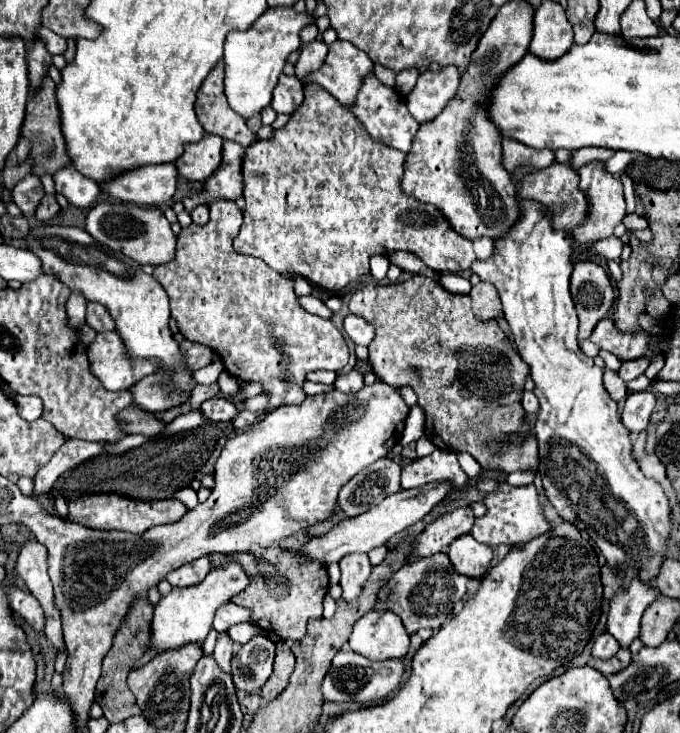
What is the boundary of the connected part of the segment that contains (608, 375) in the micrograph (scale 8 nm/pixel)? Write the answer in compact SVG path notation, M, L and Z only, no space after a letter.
M607 369L603 381L605 381L605 389L609 391L609 395L611 395L615 401L621 401L621 399L627 395L627 387L625 387L623 379L621 379L615 371Z

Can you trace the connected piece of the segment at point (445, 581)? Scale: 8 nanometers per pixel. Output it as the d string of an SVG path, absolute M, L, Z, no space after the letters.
M437 553L415 563L407 563L397 573L393 573L393 577L387 583L389 593L385 593L383 597L381 589L373 609L375 611L385 609L399 615L407 633L415 633L425 627L439 629L445 623L445 619L455 611L455 605L461 601L461 597L465 595L467 581L469 581L467 577L457 575L453 571L453 565L445 553Z

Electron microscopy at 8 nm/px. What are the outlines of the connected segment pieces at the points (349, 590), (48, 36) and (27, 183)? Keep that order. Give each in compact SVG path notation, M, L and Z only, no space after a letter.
M353 553L353 555L343 557L339 567L341 567L339 585L343 589L341 599L351 603L361 595L361 589L365 587L365 581L369 579L369 573L371 573L369 557L363 553Z
M41 29L39 31L39 39L43 41L43 45L47 47L47 51L51 55L63 55L67 51L67 41L61 35L55 35L51 29Z
M27 175L23 181L19 181L13 189L13 203L23 211L23 215L33 215L37 205L41 203L45 191L39 181L39 177Z

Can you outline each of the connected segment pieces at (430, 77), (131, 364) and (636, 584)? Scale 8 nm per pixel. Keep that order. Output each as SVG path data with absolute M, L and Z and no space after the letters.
M443 67L439 73L425 71L419 75L415 89L407 97L407 107L419 123L435 119L447 101L455 95L459 85L459 69Z
M117 331L97 333L87 355L93 373L109 391L131 389L141 377L157 371L157 361L129 361L129 353L125 353Z
M635 579L627 591L621 591L611 599L607 631L617 639L619 647L629 647L631 641L639 637L641 617L647 605L657 597L657 589L649 587L651 585L643 585L639 579Z

